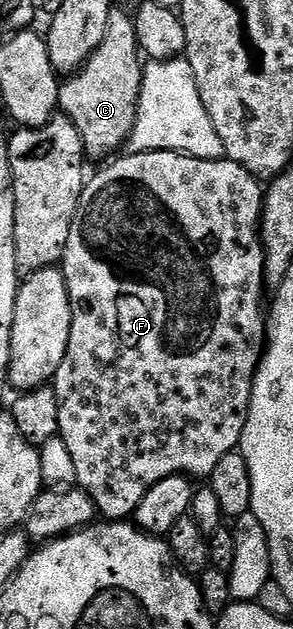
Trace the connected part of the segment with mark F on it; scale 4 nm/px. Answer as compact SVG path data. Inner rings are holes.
M154 149L147 153L130 152L129 157L118 156L110 160L106 169L101 169L93 178L91 176L84 182L84 189L81 197L77 201L77 210L71 223L71 231L67 235L65 244L65 254L59 262L61 274L65 276L65 286L69 296L69 306L71 307L71 335L67 343L67 351L57 368L57 374L53 377L51 388L57 396L58 405L58 434L67 443L67 451L71 453L71 460L75 463L75 475L77 485L84 489L85 493L97 508L98 514L105 521L123 521L132 518L137 512L139 503L155 483L159 483L168 477L186 476L190 479L207 479L215 471L219 459L223 455L234 452L240 446L243 427L247 423L249 414L249 399L253 390L253 377L257 373L257 364L261 361L261 354L265 352L265 330L267 328L267 309L261 306L261 289L263 290L263 278L265 276L265 249L261 246L261 235L259 226L261 223L261 203L263 200L263 185L258 178L247 172L239 163L222 159L219 161L208 161L191 157L188 153L174 153L171 149Z

